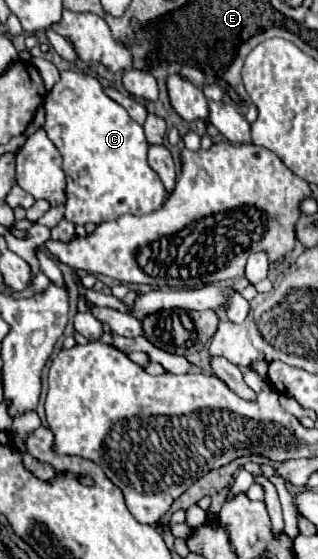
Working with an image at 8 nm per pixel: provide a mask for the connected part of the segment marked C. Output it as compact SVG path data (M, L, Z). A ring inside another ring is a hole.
M62 71L60 81L46 95L44 107L46 107L44 129L64 159L64 173L68 183L66 187L68 201L64 211L66 221L74 225L86 225L86 223L100 225L110 219L118 219L120 215L126 213L142 215L162 207L166 199L166 189L158 173L148 165L148 157L146 157L148 141L142 125L138 125L122 105L106 97L96 77L78 71Z

